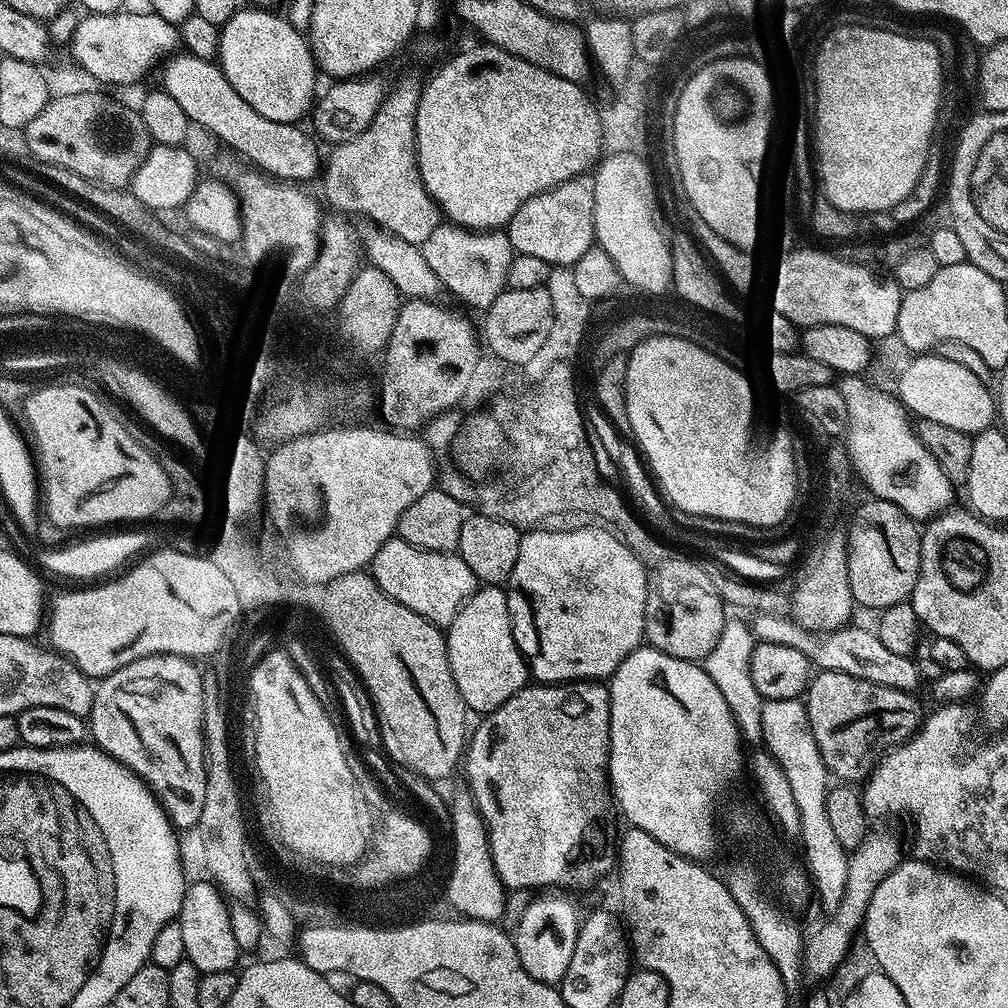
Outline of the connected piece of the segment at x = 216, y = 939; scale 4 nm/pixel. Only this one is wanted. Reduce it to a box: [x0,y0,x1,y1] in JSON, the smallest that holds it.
[178,878,241,974]

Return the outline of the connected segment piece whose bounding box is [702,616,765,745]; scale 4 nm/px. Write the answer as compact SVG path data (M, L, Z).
M727 617L724 622L722 634L718 643L711 650L707 658L702 662L703 668L710 674L711 680L721 691L731 713L735 716L735 722L740 728L741 737L749 744L759 745L763 741L762 730L762 706L764 698L758 694L757 687L750 676L750 658L756 645L755 636L751 625L740 618Z

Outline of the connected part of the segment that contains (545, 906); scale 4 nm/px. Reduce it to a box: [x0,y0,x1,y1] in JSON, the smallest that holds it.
[514,894,582,986]

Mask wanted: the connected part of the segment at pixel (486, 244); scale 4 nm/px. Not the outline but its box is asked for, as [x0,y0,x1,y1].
[422,222,514,310]

